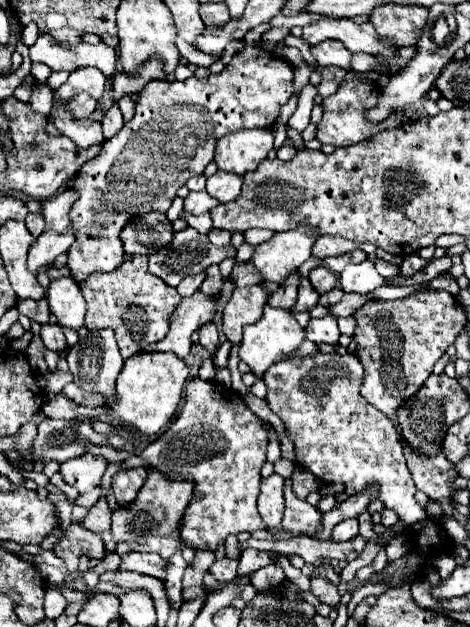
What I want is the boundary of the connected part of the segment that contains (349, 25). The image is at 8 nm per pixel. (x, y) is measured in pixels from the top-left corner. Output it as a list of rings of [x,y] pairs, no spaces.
[[[323,18],[319,22],[303,26],[303,38],[309,44],[321,44],[323,40],[339,40],[349,52],[367,52],[375,56],[397,56],[399,48],[391,48],[391,44],[379,44],[379,38],[375,36],[375,28],[371,28],[371,22],[367,24],[355,24],[349,18]]]

